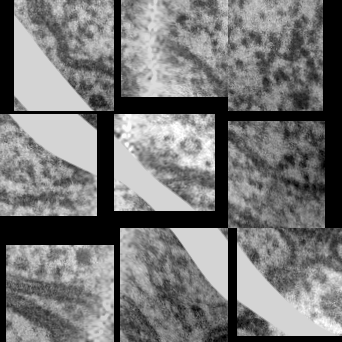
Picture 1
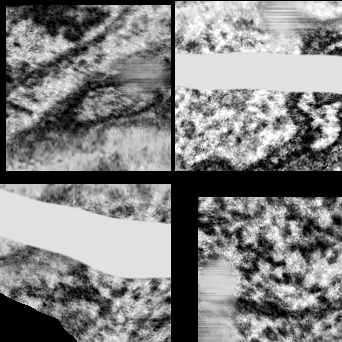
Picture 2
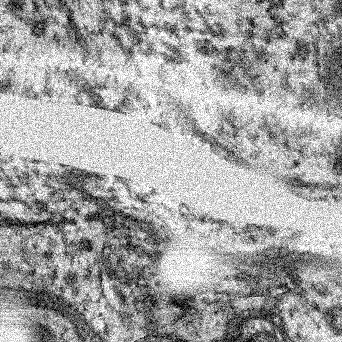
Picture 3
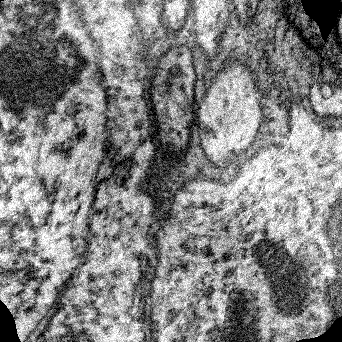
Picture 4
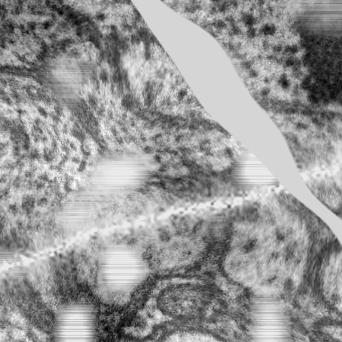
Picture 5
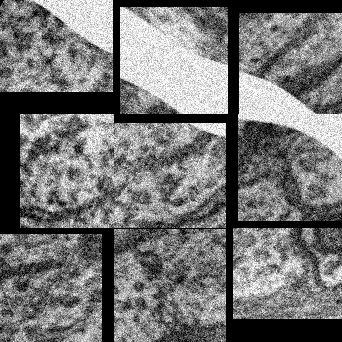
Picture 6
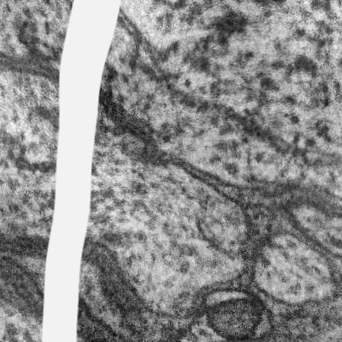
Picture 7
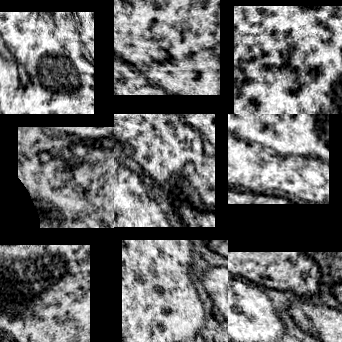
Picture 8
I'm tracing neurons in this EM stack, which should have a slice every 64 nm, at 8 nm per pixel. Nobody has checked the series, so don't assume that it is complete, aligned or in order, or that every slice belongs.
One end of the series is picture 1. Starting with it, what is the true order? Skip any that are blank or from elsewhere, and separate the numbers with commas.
1, 3, 6, 7, 5, 2, 4, 8

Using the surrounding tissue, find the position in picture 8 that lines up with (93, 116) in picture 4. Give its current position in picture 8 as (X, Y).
(270, 133)

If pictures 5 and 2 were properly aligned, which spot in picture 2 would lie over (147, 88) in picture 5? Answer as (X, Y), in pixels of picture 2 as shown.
(315, 297)

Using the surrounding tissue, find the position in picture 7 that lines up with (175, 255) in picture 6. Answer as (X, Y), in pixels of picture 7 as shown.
(166, 197)

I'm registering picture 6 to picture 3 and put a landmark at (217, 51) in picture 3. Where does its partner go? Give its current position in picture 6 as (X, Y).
(68, 69)

